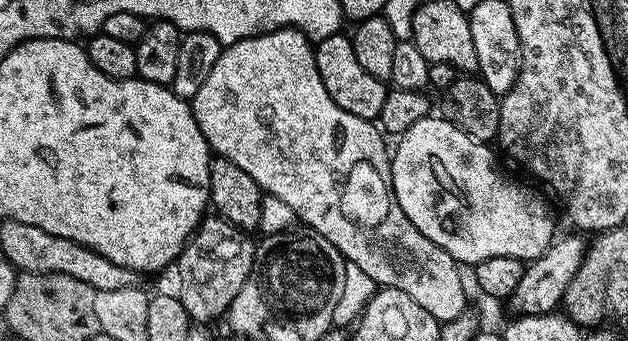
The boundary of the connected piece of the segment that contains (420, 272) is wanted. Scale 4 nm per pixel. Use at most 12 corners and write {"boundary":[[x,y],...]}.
{"boundary":[[312,40],[226,44],[189,102],[218,158],[440,324],[460,264]]}

